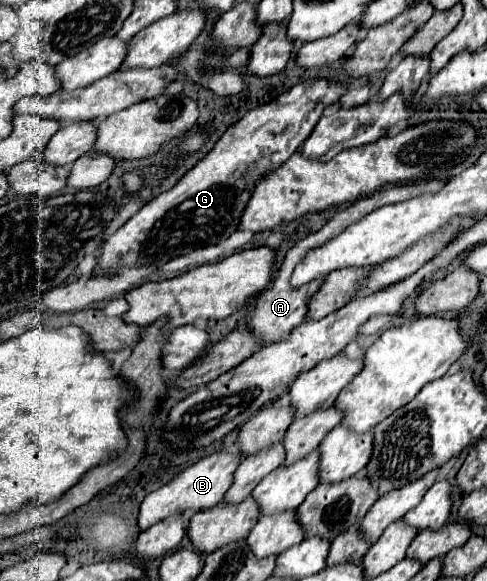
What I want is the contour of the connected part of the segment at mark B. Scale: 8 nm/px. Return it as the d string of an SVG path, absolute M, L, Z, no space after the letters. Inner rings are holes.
M219 451L219 453L205 457L205 463L191 465L189 469L179 473L171 483L149 493L143 499L141 511L139 511L139 529L145 531L145 529L153 527L155 523L159 523L167 517L173 517L173 515L193 515L193 513L199 513L203 509L215 507L223 499L229 485L233 483L233 473L235 473L239 463L241 463L241 457L237 451L235 453Z

